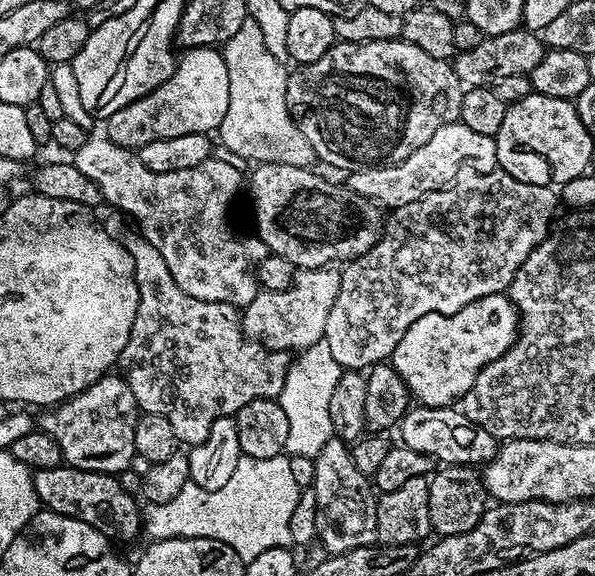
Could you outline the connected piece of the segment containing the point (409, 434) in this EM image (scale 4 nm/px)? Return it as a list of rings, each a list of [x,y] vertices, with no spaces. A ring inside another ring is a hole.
[[[414,405],[401,417],[400,430],[400,445],[415,448],[415,452],[423,452],[446,466],[480,467],[496,456],[499,445],[499,440],[491,432],[487,432],[487,428],[471,424],[465,413],[453,406]]]

